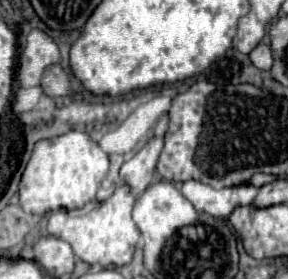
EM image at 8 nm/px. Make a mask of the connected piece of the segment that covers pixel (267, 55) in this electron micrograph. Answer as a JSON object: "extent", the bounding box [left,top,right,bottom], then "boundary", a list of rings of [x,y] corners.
{"extent":[250,43,272,71],"boundary":[[[260,43],[252,53],[250,53],[250,61],[258,67],[258,69],[264,69],[268,71],[272,67],[272,51],[266,43]]]}

